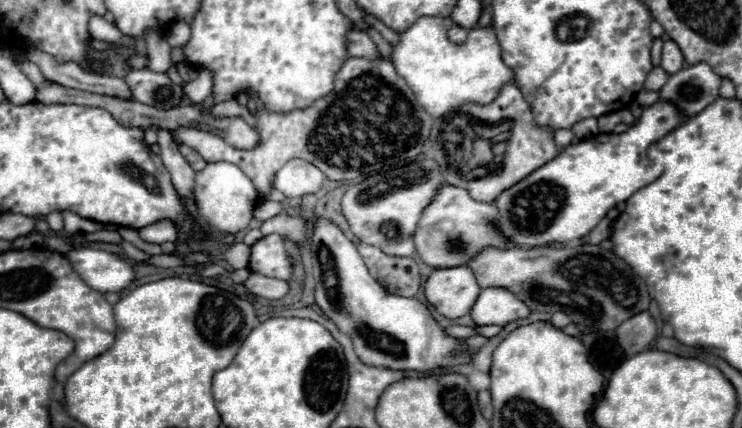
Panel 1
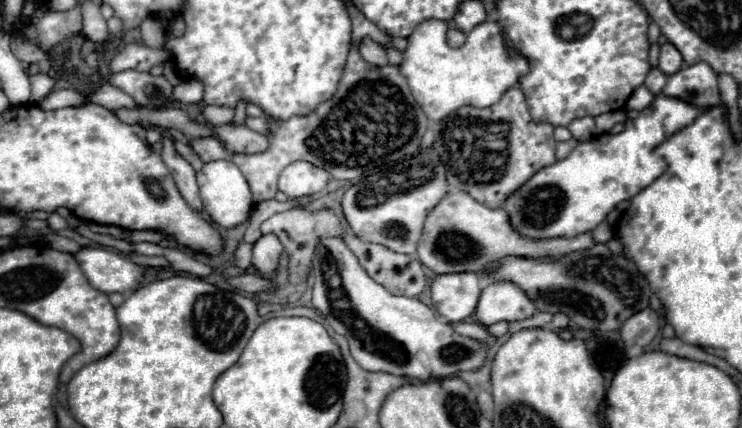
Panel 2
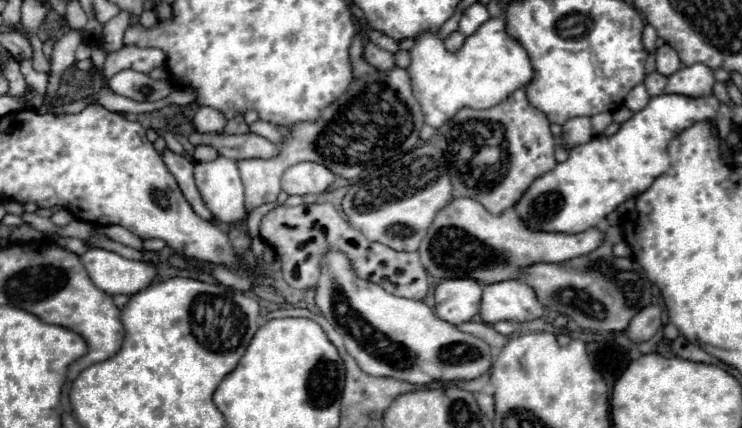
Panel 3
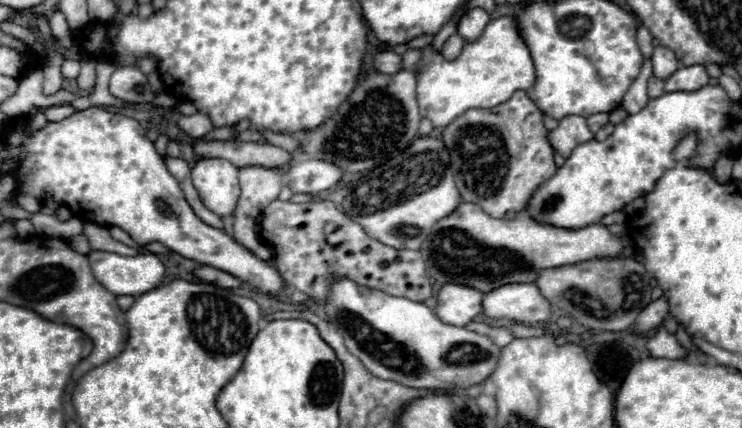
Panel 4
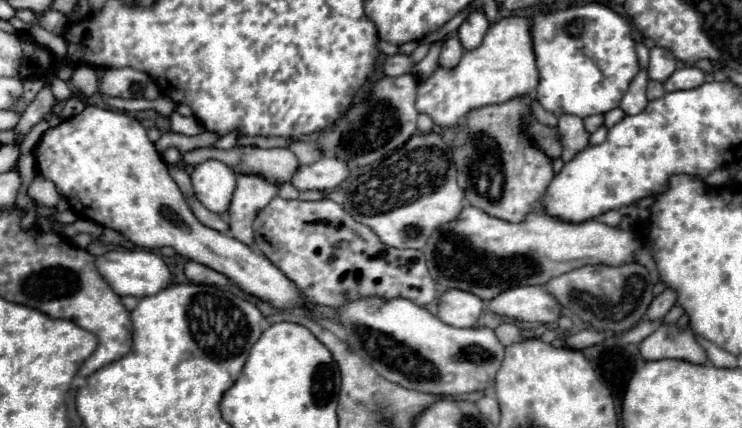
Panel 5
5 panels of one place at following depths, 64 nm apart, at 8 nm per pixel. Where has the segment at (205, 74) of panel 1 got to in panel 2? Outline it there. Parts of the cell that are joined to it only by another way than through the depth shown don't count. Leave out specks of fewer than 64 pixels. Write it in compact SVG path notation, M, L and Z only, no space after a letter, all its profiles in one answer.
M182 80L172 92L172 100L182 104L198 104L202 102L202 96L204 96L204 86L200 80Z

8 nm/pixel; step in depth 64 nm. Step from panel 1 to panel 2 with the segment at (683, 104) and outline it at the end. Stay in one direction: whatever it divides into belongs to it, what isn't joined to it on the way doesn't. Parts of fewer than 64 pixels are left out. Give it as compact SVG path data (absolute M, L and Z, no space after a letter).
M704 62L686 66L686 68L678 70L676 74L668 76L668 84L664 86L662 94L680 98L680 100L690 102L700 108L720 104L716 72L712 68L708 68L708 64L704 64Z

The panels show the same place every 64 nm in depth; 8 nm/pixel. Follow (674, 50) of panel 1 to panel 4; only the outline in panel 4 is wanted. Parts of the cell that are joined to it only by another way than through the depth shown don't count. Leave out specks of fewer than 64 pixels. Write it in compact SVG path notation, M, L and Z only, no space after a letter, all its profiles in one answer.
M656 46L654 54L652 54L652 68L654 68L654 76L666 80L672 72L678 70L678 60L674 56L674 52L670 48L664 46Z

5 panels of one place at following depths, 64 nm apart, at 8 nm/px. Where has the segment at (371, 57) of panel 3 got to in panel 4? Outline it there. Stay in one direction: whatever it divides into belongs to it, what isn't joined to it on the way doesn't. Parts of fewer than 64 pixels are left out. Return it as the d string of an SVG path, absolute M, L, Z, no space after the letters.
M378 52L374 56L374 66L382 74L396 74L402 70L402 56L396 52Z

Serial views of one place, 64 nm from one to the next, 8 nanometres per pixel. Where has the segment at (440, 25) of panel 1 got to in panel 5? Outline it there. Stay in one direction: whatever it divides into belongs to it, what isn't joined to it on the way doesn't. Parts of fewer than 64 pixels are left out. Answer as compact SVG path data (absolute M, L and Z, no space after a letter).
M520 16L502 18L490 26L482 44L470 52L464 52L456 68L450 70L438 66L428 80L418 84L418 112L432 116L438 126L454 126L470 110L528 96L538 86L538 68L530 28L530 20Z

